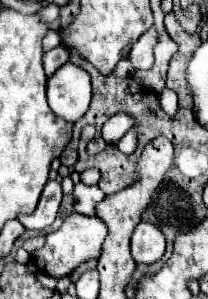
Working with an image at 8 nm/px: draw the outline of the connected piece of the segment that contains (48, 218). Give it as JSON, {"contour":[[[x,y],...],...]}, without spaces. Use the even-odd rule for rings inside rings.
{"contour":[[[49,180],[41,192],[41,200],[39,200],[35,212],[19,216],[19,220],[29,230],[43,230],[43,228],[51,226],[57,216],[59,204],[61,204],[61,196],[63,196],[63,190],[61,190],[59,180]]]}

